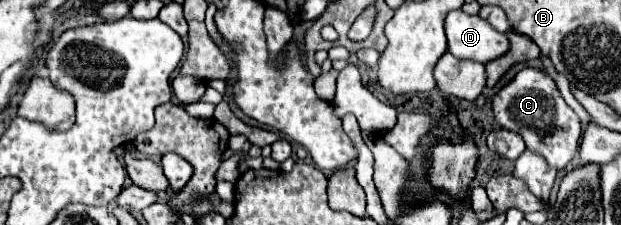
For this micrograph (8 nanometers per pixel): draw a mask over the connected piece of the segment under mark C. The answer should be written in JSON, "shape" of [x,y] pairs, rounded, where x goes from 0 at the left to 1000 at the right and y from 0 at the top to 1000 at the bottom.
{"shape":[[[857,298],[841,307],[824,369],[818,369],[792,431],[792,476],[805,564],[837,591],[847,627],[847,653],[876,689],[889,742],[908,751],[924,698],[931,618],[937,600],[937,547],[905,440],[895,369],[873,316],[863,316]]]}

